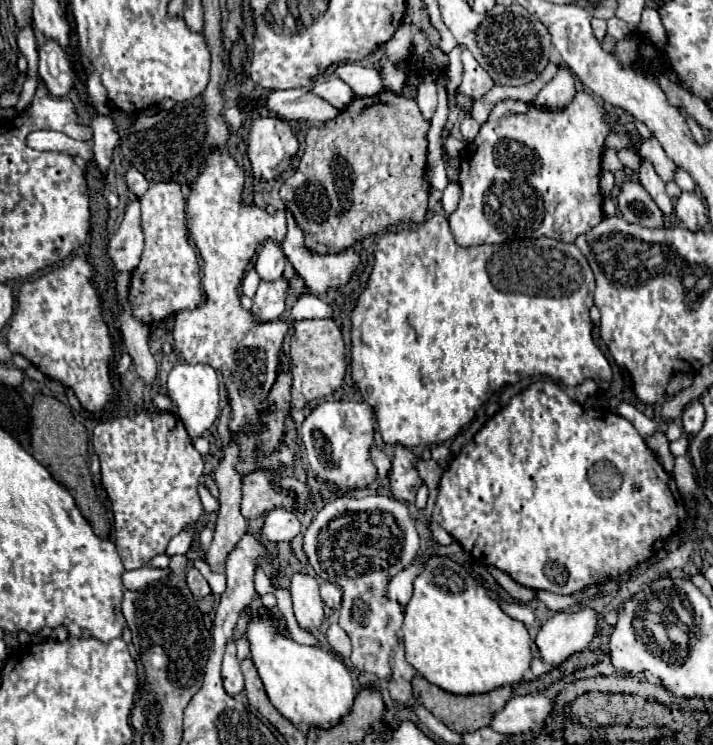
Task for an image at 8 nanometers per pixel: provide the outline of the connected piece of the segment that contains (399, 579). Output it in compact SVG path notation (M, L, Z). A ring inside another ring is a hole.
M426 559L416 561L410 567L406 567L402 573L398 573L388 585L388 597L396 599L400 605L406 605L410 601L410 597L412 597L412 591L414 591L412 583L424 571L424 567L426 567Z

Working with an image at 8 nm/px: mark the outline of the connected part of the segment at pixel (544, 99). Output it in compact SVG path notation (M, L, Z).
M560 67L558 75L536 95L534 105L544 107L544 109L562 109L572 101L576 95L576 85L574 85L574 75Z

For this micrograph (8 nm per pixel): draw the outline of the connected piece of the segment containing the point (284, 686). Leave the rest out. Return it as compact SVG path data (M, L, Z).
M252 617L244 635L250 641L250 659L264 681L268 699L288 721L330 727L350 711L356 689L350 671L334 655L322 647L296 643L292 637L280 633L278 623L272 617Z

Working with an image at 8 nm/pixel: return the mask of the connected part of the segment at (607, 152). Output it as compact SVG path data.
M604 149L604 153L602 153L602 169L610 171L610 173L616 173L616 171L624 169L622 161L618 159L616 149Z

